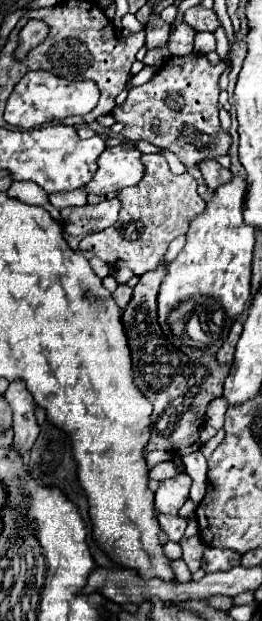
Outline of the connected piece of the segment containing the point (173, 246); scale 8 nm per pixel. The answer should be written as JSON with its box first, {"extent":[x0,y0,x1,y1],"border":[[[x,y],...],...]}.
{"extent":[164,235,186,263],"border":[[[182,235],[182,237],[176,237],[176,241],[172,241],[170,243],[170,247],[168,247],[168,253],[164,255],[164,259],[166,259],[166,263],[170,263],[180,251],[182,251],[182,247],[184,247],[184,243],[186,243],[186,235]]]}

